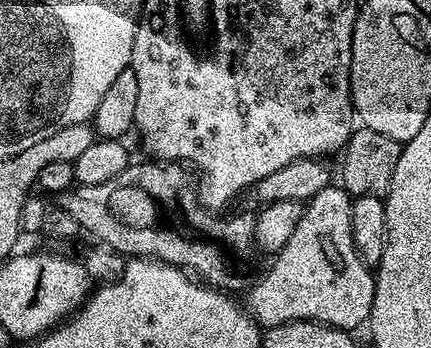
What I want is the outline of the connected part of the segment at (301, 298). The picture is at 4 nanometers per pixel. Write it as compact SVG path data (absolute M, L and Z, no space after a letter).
M329 184L314 197L308 199L300 211L298 225L290 235L290 240L271 259L272 267L251 283L247 291L246 309L256 325L261 328L281 326L287 322L321 322L323 326L333 326L339 330L356 332L363 327L370 316L374 304L376 280L369 263L361 258L352 235L352 204L354 198L343 186Z

